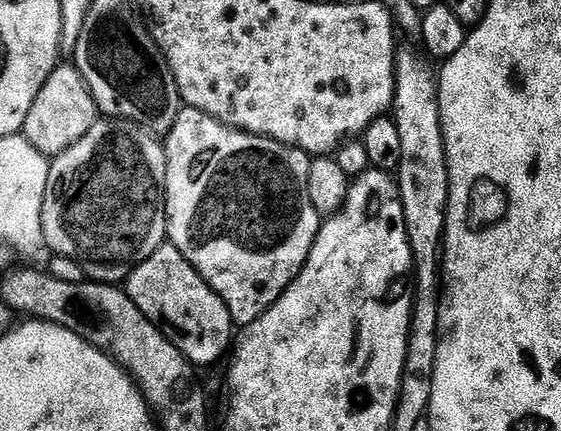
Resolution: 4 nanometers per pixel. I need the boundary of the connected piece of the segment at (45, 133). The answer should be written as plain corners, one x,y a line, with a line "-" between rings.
58,65
42,85
34,105
24,122
22,135
34,147
47,157
55,157
74,141
78,141
96,123
98,110
91,93
75,66

